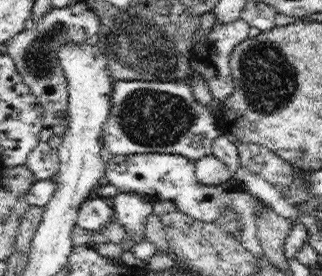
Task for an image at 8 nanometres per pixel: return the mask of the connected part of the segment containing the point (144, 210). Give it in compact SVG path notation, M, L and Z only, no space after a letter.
M132 192L120 193L114 197L112 208L115 211L115 219L127 232L125 241L133 238L134 241L146 241L144 227L146 217L153 212L153 203L146 200L144 195Z

